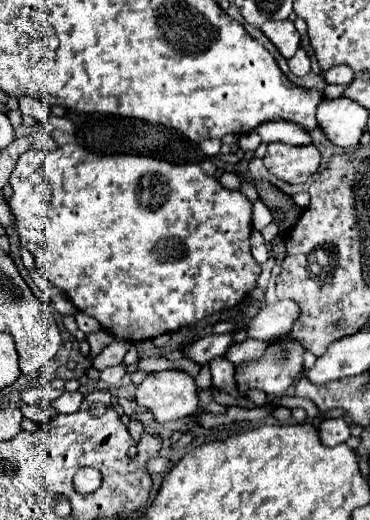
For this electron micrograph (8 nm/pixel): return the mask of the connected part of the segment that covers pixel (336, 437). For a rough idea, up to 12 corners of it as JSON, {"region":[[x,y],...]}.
{"region":[[343,418],[323,420],[317,426],[325,446],[347,442],[351,428]]}

